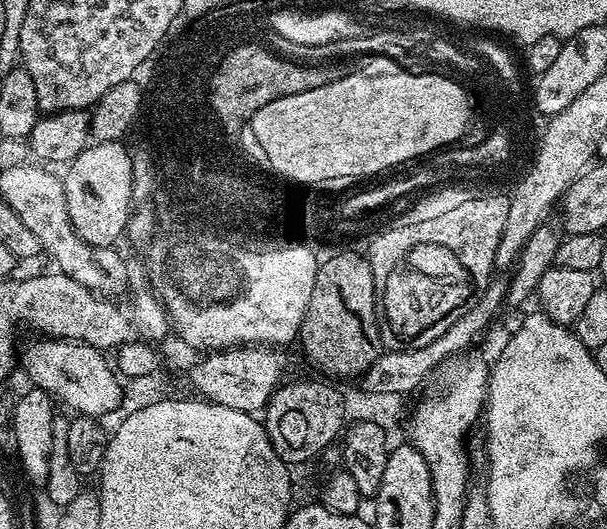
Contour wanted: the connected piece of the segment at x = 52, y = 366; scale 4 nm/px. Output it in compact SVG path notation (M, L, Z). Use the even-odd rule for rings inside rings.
M36 338L36 341L34 341L33 344L25 350L25 352L23 349L22 368L24 364L24 372L26 375L29 376L30 379L32 379L31 383L33 385L43 388L44 391L52 397L53 401L60 403L61 400L61 402L64 403L66 407L73 408L73 413L79 414L81 416L103 418L102 416L106 415L107 412L112 412L115 410L116 407L119 406L120 399L122 399L124 396L123 390L120 389L120 382L122 383L121 377L117 375L117 373L114 371L113 365L110 363L109 357L107 360L107 358L104 356L107 355L105 355L105 353L101 351L101 349L95 348L94 346L90 346L89 344L81 344L78 340L53 340L51 338Z

